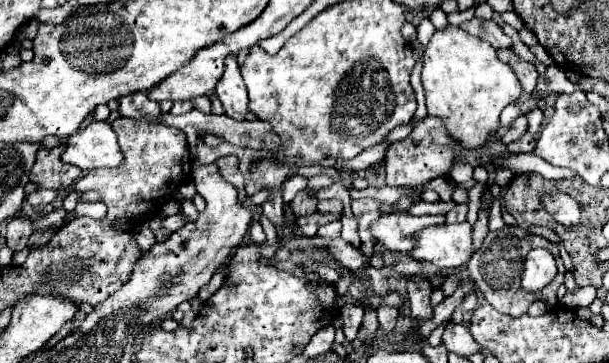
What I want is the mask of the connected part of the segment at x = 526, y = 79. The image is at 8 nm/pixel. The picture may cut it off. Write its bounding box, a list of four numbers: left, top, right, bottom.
[498,49,538,93]

